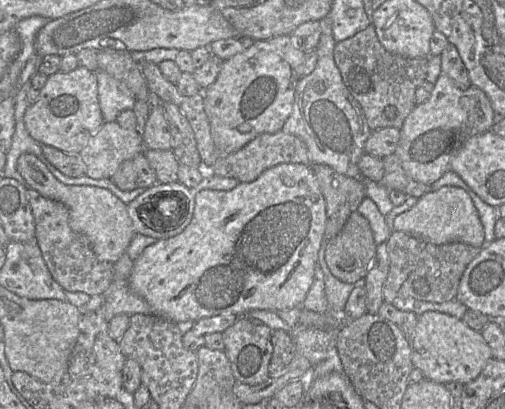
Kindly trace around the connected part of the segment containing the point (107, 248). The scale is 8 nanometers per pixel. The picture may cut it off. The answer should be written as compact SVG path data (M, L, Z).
M24 153L18 158L17 170L23 177L25 186L67 207L70 228L87 237L99 260L114 263L126 252L136 232L128 213L128 206L111 191L96 186L65 185L55 178L46 164L30 153Z

